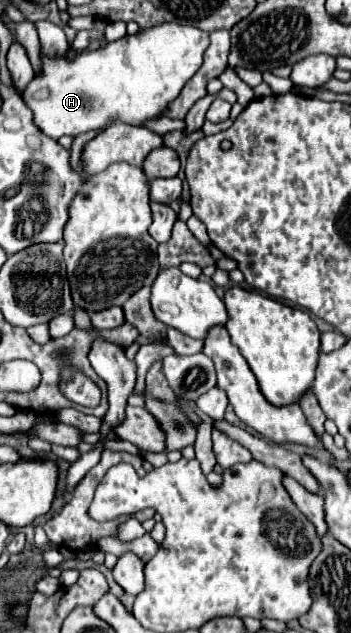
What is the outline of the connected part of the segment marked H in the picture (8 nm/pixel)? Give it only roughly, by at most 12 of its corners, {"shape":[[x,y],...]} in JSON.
{"shape":[[163,22],[39,54],[23,100],[53,140],[159,118],[209,34]]}

